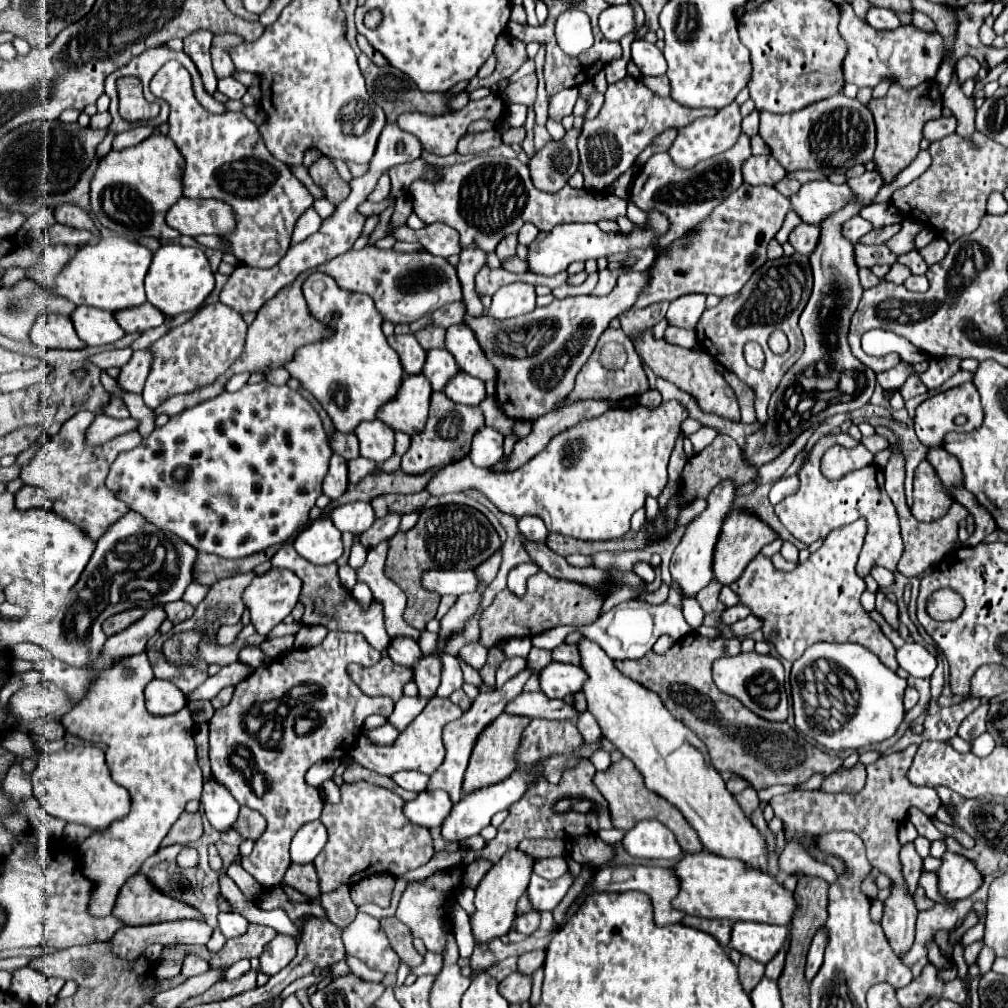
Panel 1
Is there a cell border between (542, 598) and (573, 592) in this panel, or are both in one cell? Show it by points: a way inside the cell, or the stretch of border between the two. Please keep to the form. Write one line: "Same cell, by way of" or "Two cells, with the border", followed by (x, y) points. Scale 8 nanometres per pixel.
Same cell, by way of (558, 593)

